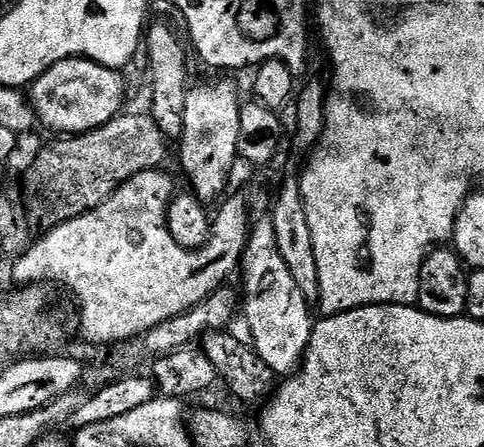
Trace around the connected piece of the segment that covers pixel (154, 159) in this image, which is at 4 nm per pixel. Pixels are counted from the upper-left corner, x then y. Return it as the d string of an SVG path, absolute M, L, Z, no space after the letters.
M129 112L114 116L97 130L71 134L66 138L55 138L52 144L45 145L36 154L35 161L27 168L23 192L31 199L27 208L37 219L43 220L51 212L52 225L64 224L65 221L77 218L89 210L97 210L97 206L101 206L105 198L109 198L125 182L129 182L129 178L158 169L162 165L159 163L167 156L169 142L165 134L161 134L161 126L157 126L157 122L153 122L149 114L138 116L135 112Z

